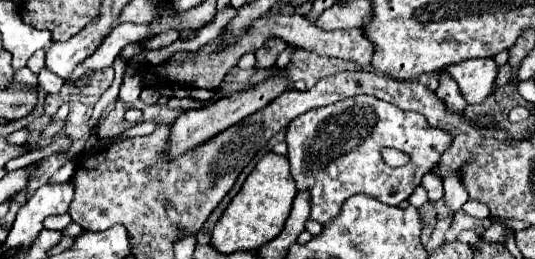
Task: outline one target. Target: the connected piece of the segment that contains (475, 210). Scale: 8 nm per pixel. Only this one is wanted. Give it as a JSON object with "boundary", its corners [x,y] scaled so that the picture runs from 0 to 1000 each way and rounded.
{"boundary":[[[875,776],[875,784],[871,784],[864,807],[867,807],[875,830],[890,838],[890,846],[916,838],[916,807],[912,807],[905,784],[897,784],[897,776]]]}

